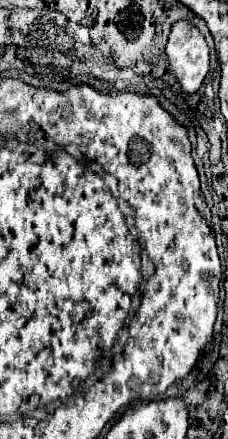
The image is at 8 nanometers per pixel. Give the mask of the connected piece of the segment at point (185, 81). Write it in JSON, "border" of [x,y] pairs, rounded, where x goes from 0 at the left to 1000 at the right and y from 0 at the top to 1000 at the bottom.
{"border":[[[816,46],[772,50],[737,87],[728,137],[798,210],[851,214],[912,169],[912,100],[868,64]]]}

